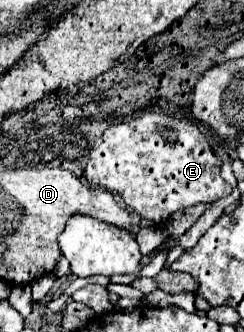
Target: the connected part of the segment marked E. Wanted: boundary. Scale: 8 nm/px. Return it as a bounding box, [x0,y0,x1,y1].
[86,110,226,224]

